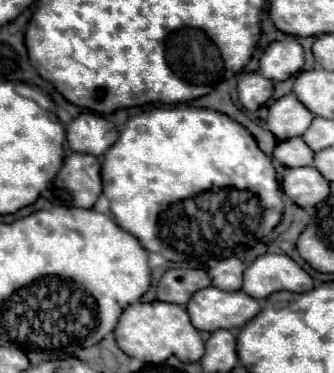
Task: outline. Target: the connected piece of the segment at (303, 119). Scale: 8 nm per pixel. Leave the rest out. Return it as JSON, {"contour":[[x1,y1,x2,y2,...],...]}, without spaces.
{"contour":[[289,93,269,105,267,129,279,141,285,141,303,135,313,119,315,115,293,93]]}

